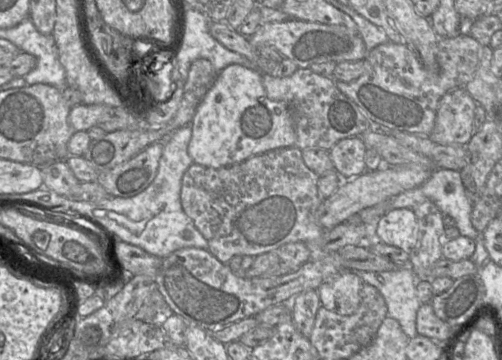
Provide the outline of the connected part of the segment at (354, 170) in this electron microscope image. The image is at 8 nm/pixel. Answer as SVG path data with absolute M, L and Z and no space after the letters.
M361 136L338 141L330 150L334 170L343 179L351 180L368 171L365 164L367 146Z

